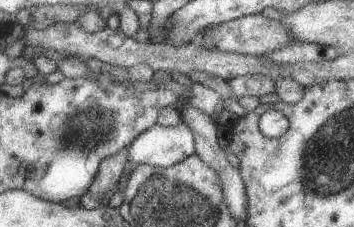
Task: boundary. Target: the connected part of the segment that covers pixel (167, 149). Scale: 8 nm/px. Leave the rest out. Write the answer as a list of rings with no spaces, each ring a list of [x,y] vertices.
[[[188,123],[165,126],[157,124],[139,136],[131,146],[130,160],[137,166],[171,167],[198,153],[198,141]]]

